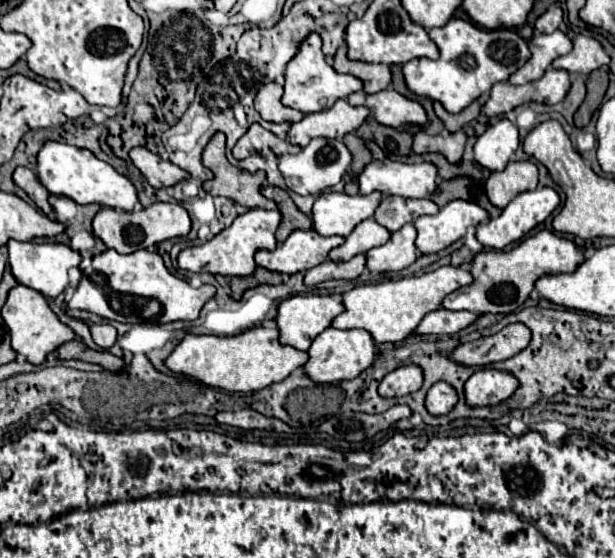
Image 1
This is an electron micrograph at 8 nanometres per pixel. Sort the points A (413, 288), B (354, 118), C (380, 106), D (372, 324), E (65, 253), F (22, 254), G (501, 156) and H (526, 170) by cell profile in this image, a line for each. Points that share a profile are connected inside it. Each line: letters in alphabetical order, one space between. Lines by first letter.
A D
B
C
E F
G
H

